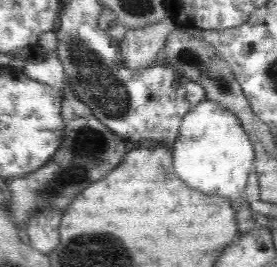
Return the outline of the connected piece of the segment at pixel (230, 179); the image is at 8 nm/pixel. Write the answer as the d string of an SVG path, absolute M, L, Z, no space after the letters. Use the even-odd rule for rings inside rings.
M204 99L192 105L182 119L179 135L170 147L174 156L174 170L186 186L204 194L234 196L246 188L248 174L253 171L255 158L252 141L240 120L217 102Z

